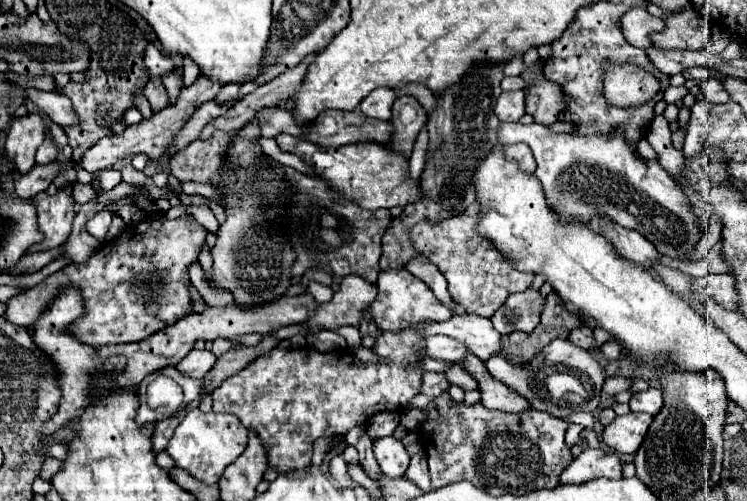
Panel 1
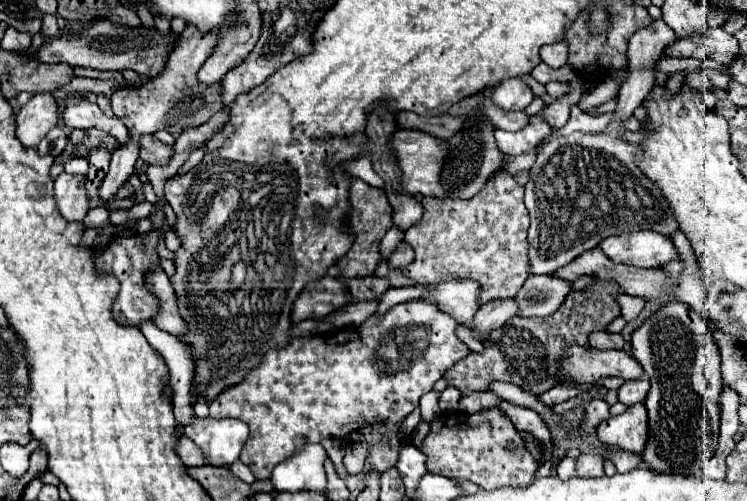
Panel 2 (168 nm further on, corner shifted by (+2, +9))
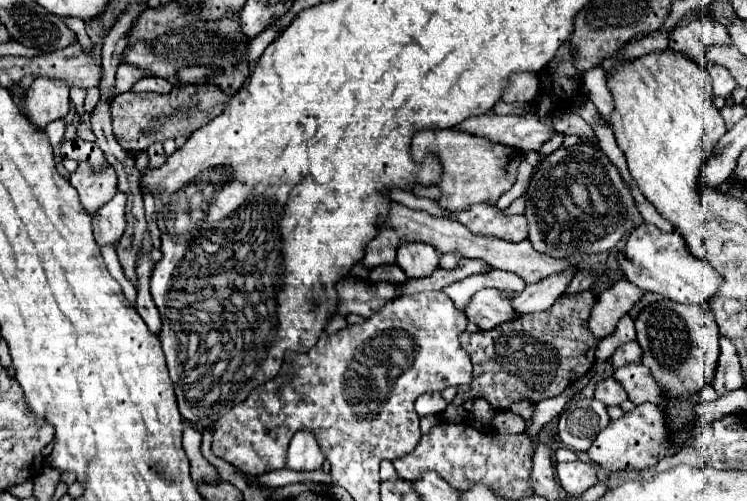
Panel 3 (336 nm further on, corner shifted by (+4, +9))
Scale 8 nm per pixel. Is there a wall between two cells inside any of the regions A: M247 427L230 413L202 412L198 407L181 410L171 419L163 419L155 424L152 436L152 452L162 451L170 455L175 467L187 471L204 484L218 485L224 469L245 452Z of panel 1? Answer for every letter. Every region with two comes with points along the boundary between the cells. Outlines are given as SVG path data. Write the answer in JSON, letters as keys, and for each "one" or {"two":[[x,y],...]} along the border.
{"A":{"two":[[186,410],[183,418],[176,425],[167,441],[165,450]]}}

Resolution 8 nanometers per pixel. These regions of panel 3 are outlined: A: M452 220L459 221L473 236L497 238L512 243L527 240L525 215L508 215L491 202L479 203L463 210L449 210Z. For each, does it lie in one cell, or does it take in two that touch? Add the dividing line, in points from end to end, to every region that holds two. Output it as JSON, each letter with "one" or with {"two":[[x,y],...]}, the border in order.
{"A":"one"}

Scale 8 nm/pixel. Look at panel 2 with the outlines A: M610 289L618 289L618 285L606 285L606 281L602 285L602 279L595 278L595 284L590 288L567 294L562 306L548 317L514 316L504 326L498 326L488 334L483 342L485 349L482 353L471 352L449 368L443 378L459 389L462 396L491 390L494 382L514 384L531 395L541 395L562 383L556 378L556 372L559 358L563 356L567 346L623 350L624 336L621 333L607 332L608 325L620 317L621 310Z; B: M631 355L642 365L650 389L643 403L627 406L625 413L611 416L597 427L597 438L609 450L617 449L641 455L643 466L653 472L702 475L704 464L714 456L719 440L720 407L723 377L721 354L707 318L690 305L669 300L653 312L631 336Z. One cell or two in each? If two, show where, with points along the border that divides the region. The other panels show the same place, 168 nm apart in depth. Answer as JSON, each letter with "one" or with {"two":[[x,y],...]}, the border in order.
{"A":{"two":[[606,331],[597,330],[586,339],[591,347]]},"B":{"two":[[645,402],[644,406],[648,417],[648,435],[641,454]]}}

